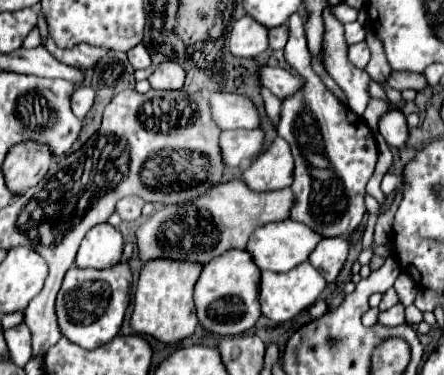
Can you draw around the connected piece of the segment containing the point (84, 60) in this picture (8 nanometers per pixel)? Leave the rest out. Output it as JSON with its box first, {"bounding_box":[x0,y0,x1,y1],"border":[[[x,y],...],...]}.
{"bounding_box":[43,39,105,69],"border":[[[47,39],[43,41],[43,47],[59,61],[63,61],[65,65],[71,65],[71,67],[77,67],[77,69],[89,69],[91,65],[95,65],[103,55],[105,51],[101,51],[99,47],[89,47],[85,43],[79,43],[77,47],[71,47],[71,49],[61,49],[53,43],[53,39]]]}

